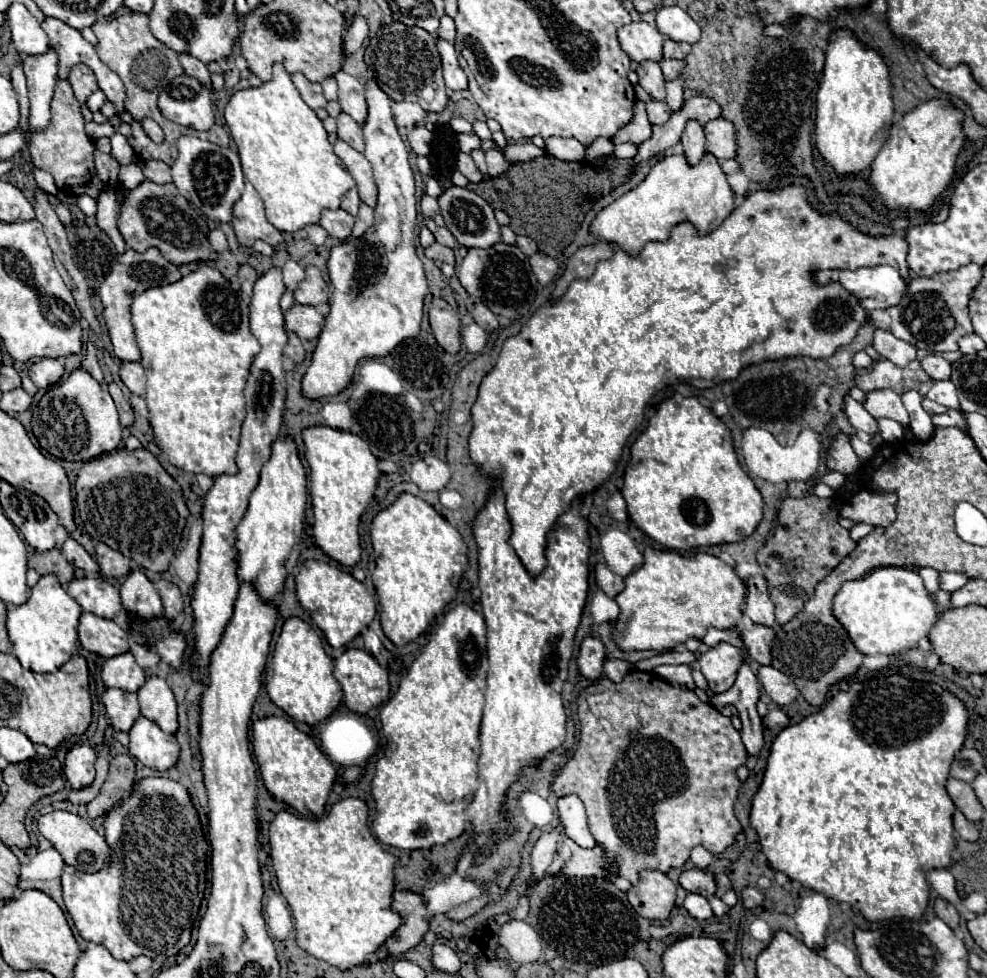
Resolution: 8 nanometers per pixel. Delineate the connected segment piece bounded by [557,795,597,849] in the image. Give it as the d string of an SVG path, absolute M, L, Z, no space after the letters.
M567 795L559 799L557 807L559 807L559 819L563 823L563 833L583 849L595 847L597 843L591 837L589 827L587 827L583 801L577 795Z

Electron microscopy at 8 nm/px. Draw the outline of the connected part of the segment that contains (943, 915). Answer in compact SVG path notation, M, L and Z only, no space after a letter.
M937 899L937 901L935 901L935 913L937 913L937 917L943 919L951 929L957 929L957 925L959 925L959 913L957 913L957 909L955 909L951 903L947 903L945 899Z

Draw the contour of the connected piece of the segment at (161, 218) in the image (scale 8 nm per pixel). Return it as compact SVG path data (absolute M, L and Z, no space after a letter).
M143 181L139 187L127 191L119 213L119 231L131 249L141 253L149 247L157 247L163 257L175 265L217 259L217 253L207 239L209 227L205 217L199 215L189 201L177 193L173 183L157 185L153 181Z

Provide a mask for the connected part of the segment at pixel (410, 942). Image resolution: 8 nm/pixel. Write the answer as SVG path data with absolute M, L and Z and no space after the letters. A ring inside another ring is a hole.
M395 891L391 909L401 915L403 923L393 933L393 937L389 937L379 947L379 951L393 957L393 959L397 959L399 955L403 955L405 951L409 951L411 947L415 947L421 941L421 937L429 929L429 923L425 921L425 913L427 913L425 899L419 893Z

